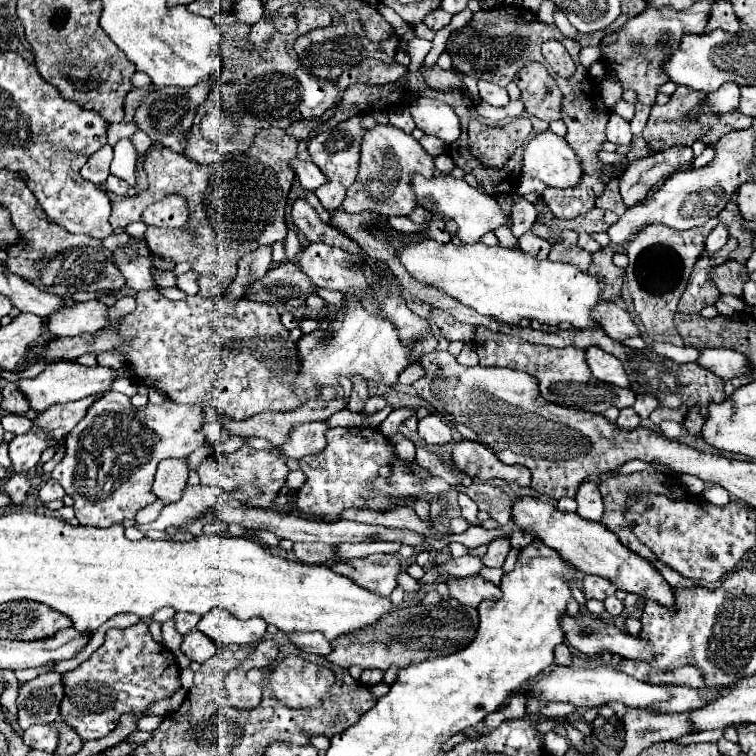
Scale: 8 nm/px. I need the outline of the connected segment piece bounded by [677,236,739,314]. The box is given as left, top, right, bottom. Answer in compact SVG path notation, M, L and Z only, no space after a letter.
M729 236L727 244L713 256L709 256L707 252L703 252L697 262L695 268L691 272L689 284L679 300L677 310L683 314L691 314L691 312L701 312L701 308L715 304L717 298L721 296L717 286L713 286L713 280L709 278L709 274L713 272L713 268L717 268L719 264L725 264L729 260L729 254L739 246L737 238Z

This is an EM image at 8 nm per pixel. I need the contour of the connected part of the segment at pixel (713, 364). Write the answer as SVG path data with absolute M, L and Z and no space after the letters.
M705 348L697 358L697 364L711 370L723 380L731 380L747 372L747 360L743 354L727 348Z

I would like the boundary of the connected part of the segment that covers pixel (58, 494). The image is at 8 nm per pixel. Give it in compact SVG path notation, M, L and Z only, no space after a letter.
M51 478L51 480L47 480L47 482L39 488L39 498L41 498L43 502L63 500L63 498L65 498L65 490L63 490L63 486L61 486L59 482L53 482L53 478Z

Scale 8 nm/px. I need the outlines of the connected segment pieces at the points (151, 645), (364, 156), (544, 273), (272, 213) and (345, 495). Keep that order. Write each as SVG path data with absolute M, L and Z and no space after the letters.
M145 622L125 630L111 628L103 646L99 646L89 660L63 676L65 698L61 700L61 718L73 726L83 740L105 738L119 726L121 714L129 712L143 716L151 704L173 696L179 688L179 666L173 652L163 644L153 642Z
M377 124L365 132L361 142L359 172L341 206L351 214L373 210L385 216L407 216L417 206L415 194L409 186L409 176L413 172L421 172L431 178L433 170L433 156L429 156L411 134L405 134L403 130L397 130L389 124Z
M433 240L405 246L399 260L419 282L433 284L479 314L507 324L519 324L521 318L529 318L549 326L569 322L573 328L601 328L591 316L593 308L603 302L601 288L593 276L569 262L537 260L519 248L487 246L483 242L439 244Z
M261 128L253 136L249 150L223 154L223 158L211 166L187 160L183 154L169 148L151 152L147 158L149 186L135 196L117 196L101 184L97 184L97 188L111 200L113 212L109 222L113 228L137 222L149 204L169 194L181 194L189 206L189 226L185 226L185 230L161 230L157 226L147 226L145 242L151 254L159 258L167 258L173 264L189 262L193 272L199 276L198 294L209 298L227 290L237 274L237 262L245 252L285 238L285 202L295 178L289 168L289 160L295 158L295 154L297 140L293 136L281 128Z
M329 428L327 448L321 454L301 458L301 470L307 476L305 486L297 492L295 504L301 514L335 522L347 508L367 508L387 512L393 500L383 492L373 492L369 478L379 476L379 466L395 466L399 458L389 438L379 428Z

